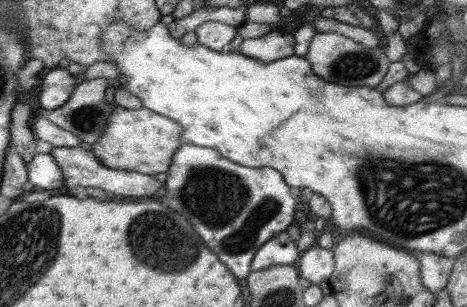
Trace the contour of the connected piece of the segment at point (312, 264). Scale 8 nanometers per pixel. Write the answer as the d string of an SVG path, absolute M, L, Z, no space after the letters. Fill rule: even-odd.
M317 244L310 250L302 252L302 257L298 259L299 275L308 279L312 284L319 285L322 281L327 281L334 268L333 252L322 249Z

